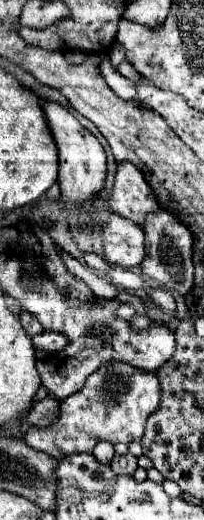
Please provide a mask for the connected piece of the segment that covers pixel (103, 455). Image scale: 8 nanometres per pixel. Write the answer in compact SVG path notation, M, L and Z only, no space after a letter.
M99 441L99 443L95 445L95 449L93 449L93 457L95 457L97 461L105 463L105 465L109 465L109 463L111 463L113 455L115 455L113 445L111 445L111 443L107 443L107 441Z

